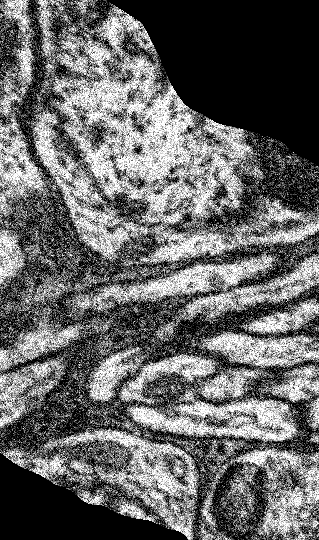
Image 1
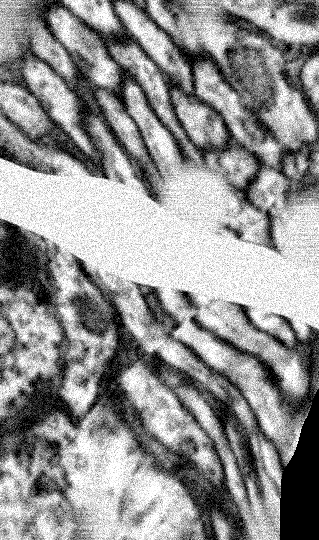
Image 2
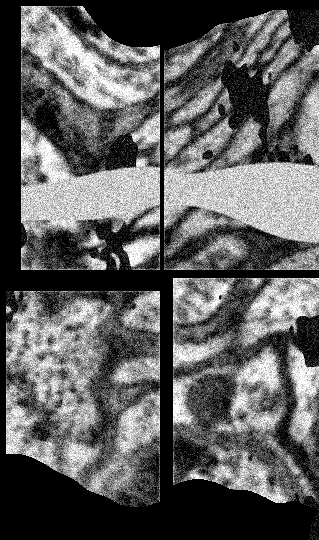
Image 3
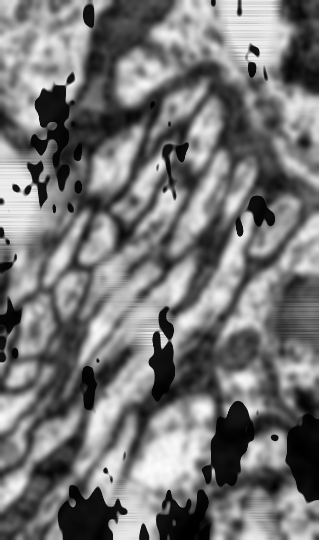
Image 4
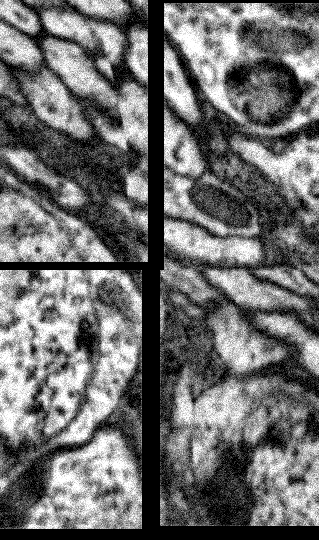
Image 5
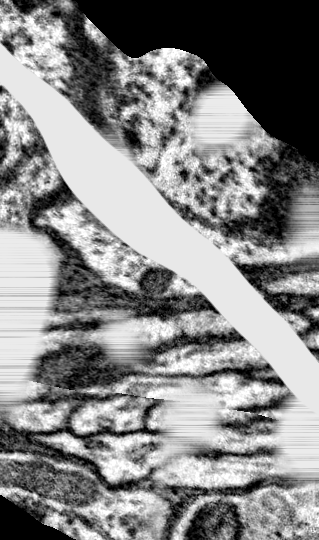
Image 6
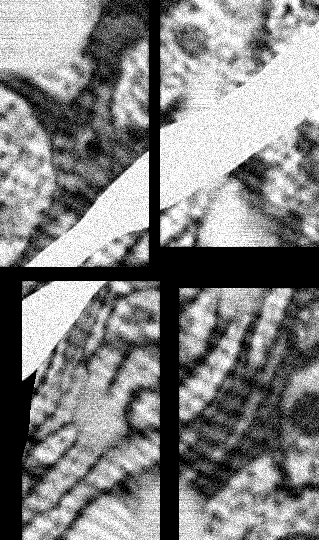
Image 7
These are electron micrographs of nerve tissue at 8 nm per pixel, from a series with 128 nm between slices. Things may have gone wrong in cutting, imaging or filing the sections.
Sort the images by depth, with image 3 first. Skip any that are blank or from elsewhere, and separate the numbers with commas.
3, 7, 4, 2, 6, 1, 5

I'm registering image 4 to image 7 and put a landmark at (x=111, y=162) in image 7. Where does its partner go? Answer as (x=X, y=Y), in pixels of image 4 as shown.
(x=90, y=168)

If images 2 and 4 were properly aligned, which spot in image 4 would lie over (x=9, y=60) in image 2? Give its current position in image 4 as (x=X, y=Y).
(x=303, y=146)

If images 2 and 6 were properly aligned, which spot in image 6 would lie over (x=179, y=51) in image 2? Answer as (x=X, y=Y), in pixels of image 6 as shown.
(x=258, y=426)

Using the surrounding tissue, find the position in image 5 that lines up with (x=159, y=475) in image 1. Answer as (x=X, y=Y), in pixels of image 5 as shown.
(x=306, y=177)

